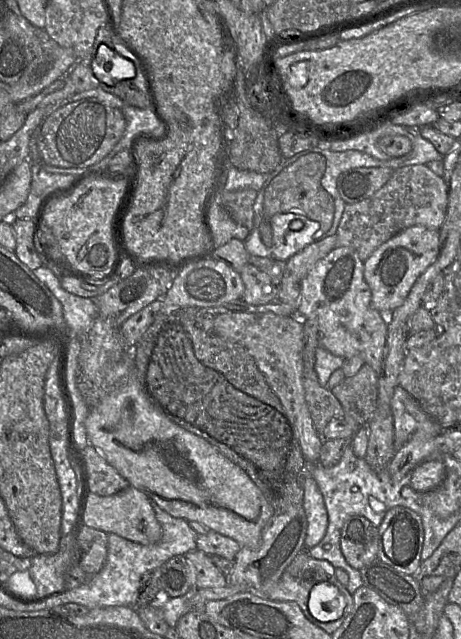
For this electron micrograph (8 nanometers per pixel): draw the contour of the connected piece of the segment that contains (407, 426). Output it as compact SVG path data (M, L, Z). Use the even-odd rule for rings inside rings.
M397 385L392 396L390 407L394 425L394 447L399 450L417 428L417 422L405 408L405 399L411 396L402 386Z

